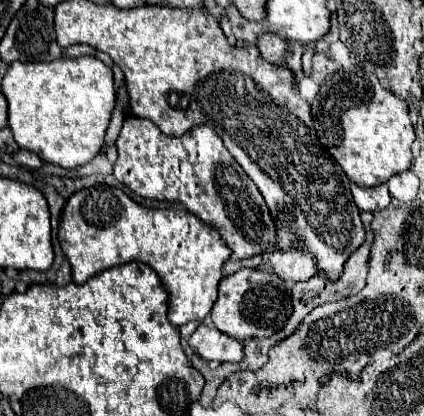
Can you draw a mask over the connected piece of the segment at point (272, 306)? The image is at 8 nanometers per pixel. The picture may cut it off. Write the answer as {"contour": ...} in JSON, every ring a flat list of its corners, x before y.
{"contour":[[242,268,220,282,220,294,210,316,220,332,238,340,246,340,254,336,268,338,288,322,290,314,292,314,292,296,290,286,286,282,282,282,274,272,258,268,256,270]]}

